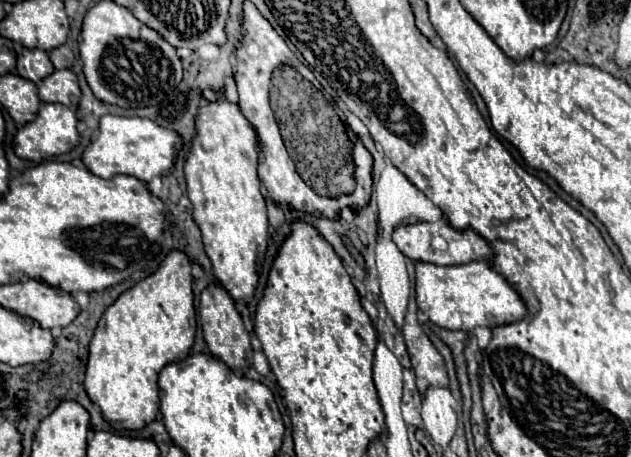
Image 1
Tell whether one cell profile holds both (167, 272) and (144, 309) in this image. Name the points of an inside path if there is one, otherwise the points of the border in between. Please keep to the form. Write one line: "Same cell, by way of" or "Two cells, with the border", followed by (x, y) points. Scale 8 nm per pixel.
Same cell, by way of (156, 292)

